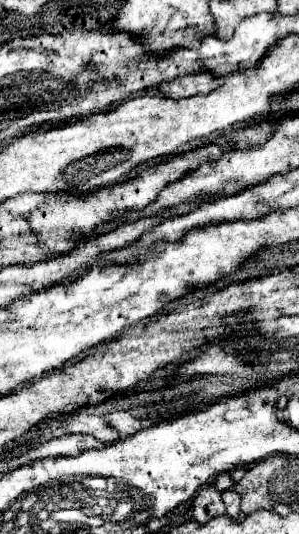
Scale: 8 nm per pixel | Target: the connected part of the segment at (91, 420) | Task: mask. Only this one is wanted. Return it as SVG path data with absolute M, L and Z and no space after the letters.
M74 415L66 425L68 433L82 433L82 435L94 435L102 443L116 443L120 439L120 433L106 423L106 419L100 415Z

